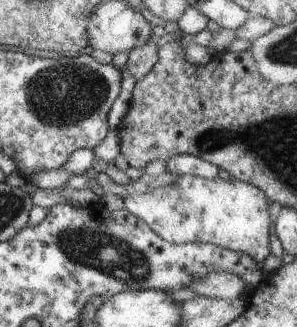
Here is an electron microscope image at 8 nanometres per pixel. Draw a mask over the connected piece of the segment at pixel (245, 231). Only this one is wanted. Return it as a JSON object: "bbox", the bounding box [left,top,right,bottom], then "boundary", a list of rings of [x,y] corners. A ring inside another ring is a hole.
{"bbox":[122,175,271,265],"boundary":[[[183,175],[175,183],[149,193],[131,193],[122,197],[124,209],[141,219],[161,239],[173,244],[207,243],[237,253],[245,253],[262,265],[270,253],[271,202],[261,189],[251,183],[205,179]]]}

